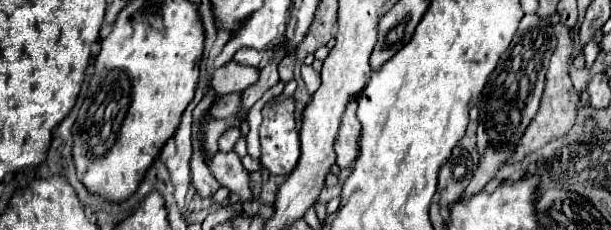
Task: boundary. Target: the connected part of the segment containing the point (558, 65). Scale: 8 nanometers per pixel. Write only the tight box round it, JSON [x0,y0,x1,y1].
[509,25,579,163]

